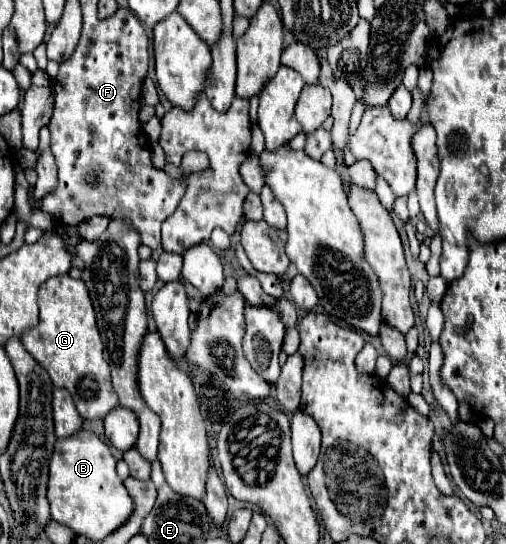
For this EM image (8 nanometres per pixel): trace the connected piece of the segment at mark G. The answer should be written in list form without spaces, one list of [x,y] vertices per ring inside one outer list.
[[[57,275],[39,287],[37,303],[39,323],[22,334],[21,342],[37,363],[47,369],[53,385],[71,393],[83,419],[103,419],[119,401],[111,387],[109,365],[103,357],[103,341],[85,283],[69,275]]]

